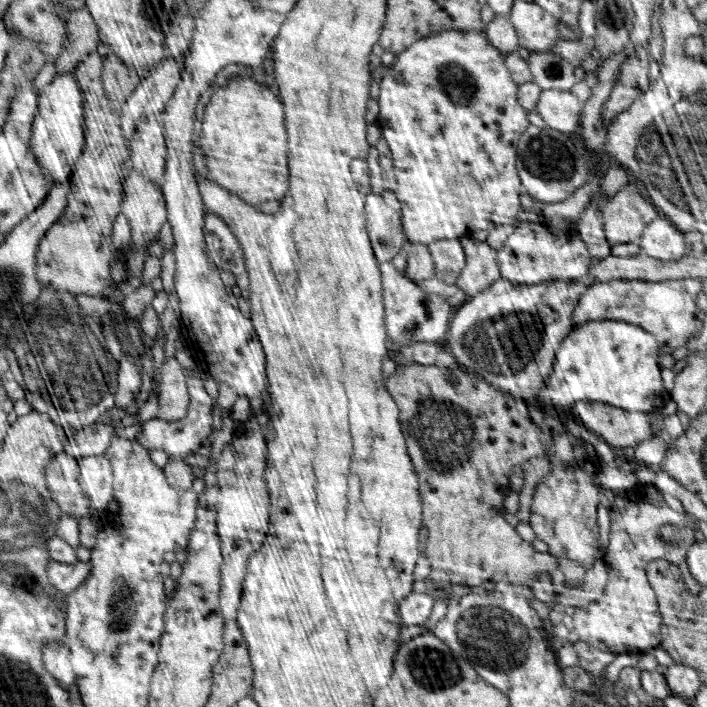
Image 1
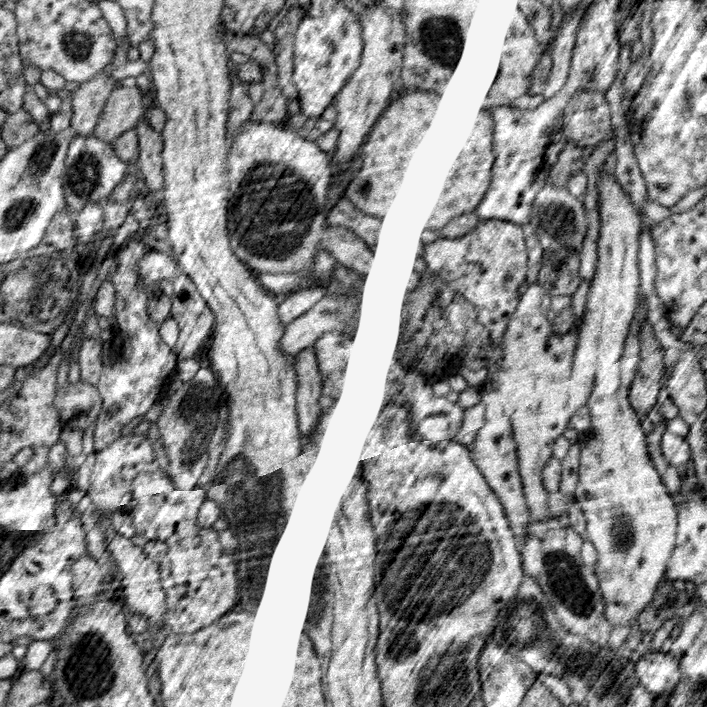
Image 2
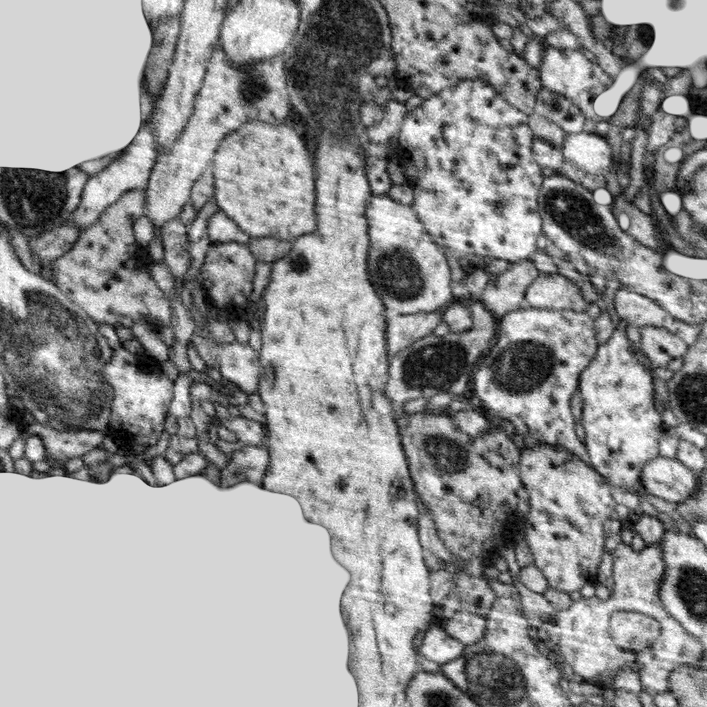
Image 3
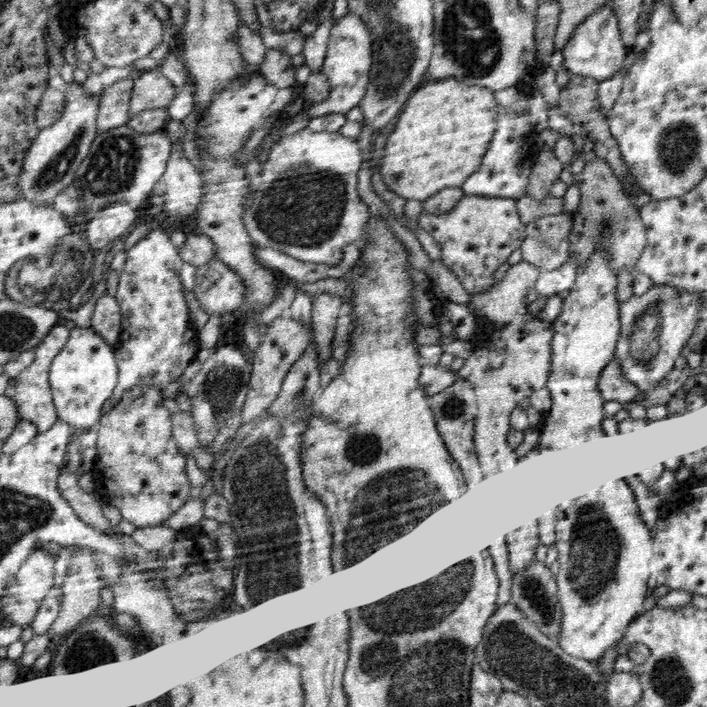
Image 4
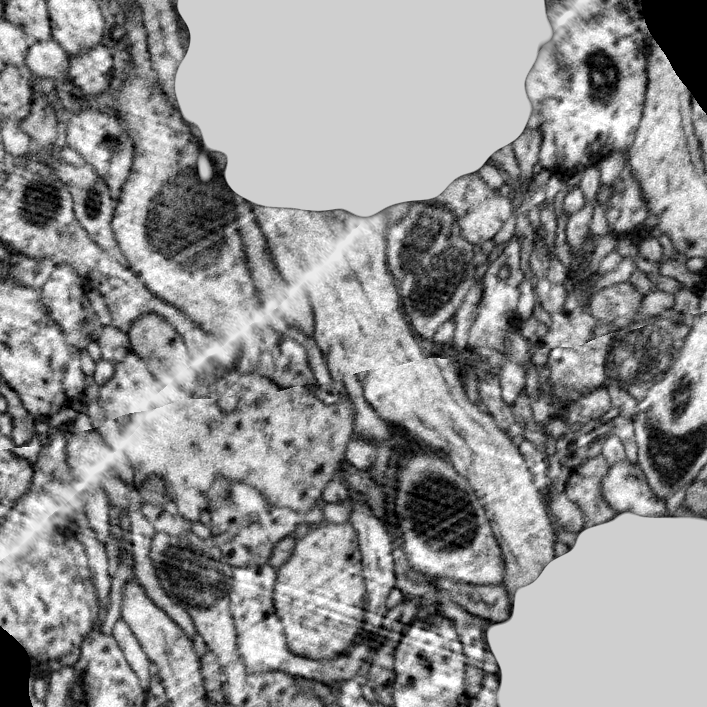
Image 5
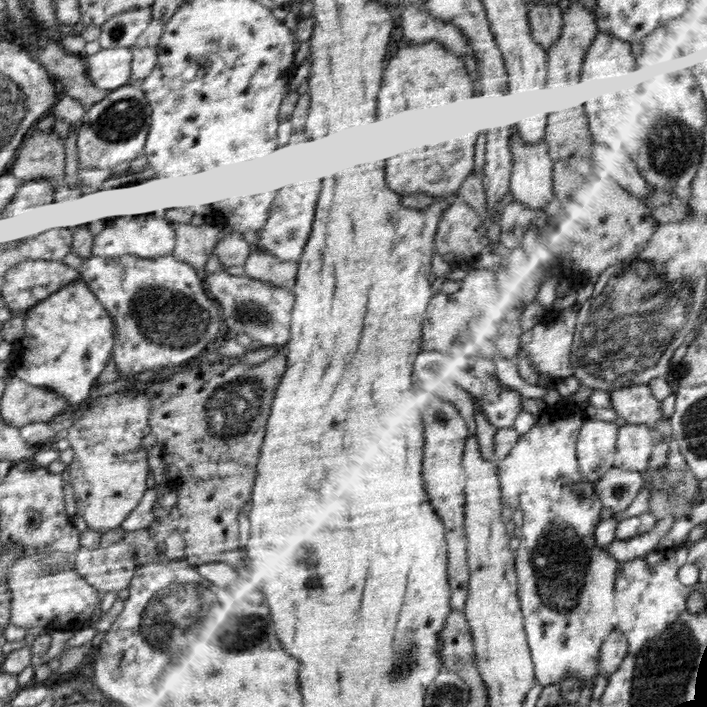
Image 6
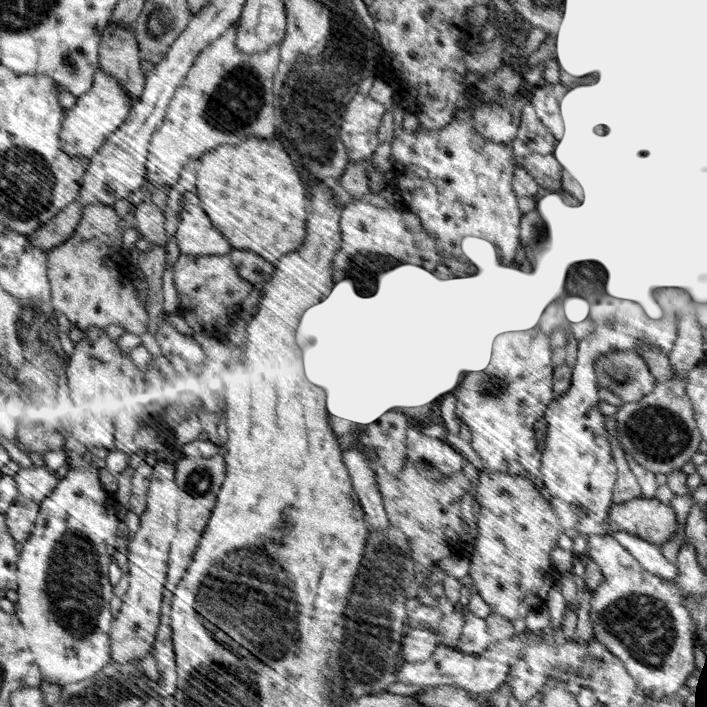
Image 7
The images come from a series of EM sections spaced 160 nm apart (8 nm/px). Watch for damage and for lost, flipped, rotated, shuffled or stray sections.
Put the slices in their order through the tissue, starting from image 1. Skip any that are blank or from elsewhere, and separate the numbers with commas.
1, 6, 3, 7, 4, 2, 5

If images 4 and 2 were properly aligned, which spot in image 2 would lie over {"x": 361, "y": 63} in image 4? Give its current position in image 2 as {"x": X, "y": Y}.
{"x": 332, "y": 69}

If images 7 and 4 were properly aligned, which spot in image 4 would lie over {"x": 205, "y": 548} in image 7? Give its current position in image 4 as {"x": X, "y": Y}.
{"x": 444, "y": 474}

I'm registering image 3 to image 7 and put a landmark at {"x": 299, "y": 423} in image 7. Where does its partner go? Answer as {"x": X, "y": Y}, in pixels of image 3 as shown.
{"x": 341, "y": 406}

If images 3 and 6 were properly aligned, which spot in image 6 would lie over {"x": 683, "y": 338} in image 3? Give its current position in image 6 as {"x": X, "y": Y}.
{"x": 3, "y": 271}

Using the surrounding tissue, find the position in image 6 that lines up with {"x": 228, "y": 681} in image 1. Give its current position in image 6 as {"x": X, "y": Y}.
{"x": 455, "y": 660}

